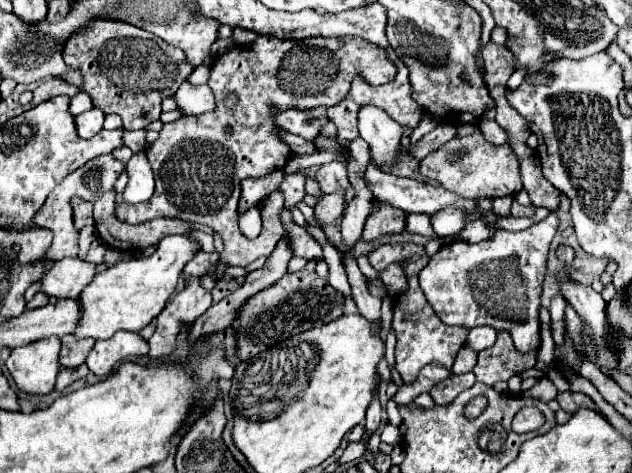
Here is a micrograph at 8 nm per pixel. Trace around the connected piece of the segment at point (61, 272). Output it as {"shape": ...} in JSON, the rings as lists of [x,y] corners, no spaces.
{"shape":[[[60,259],[42,277],[40,291],[56,299],[76,299],[80,291],[94,279],[96,265],[76,259]]]}

